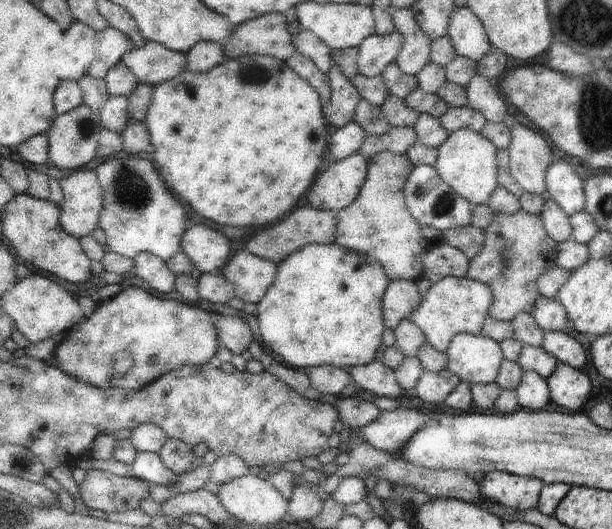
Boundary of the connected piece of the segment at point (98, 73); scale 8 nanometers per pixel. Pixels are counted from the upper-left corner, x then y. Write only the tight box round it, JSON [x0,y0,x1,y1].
[91,26,135,78]

